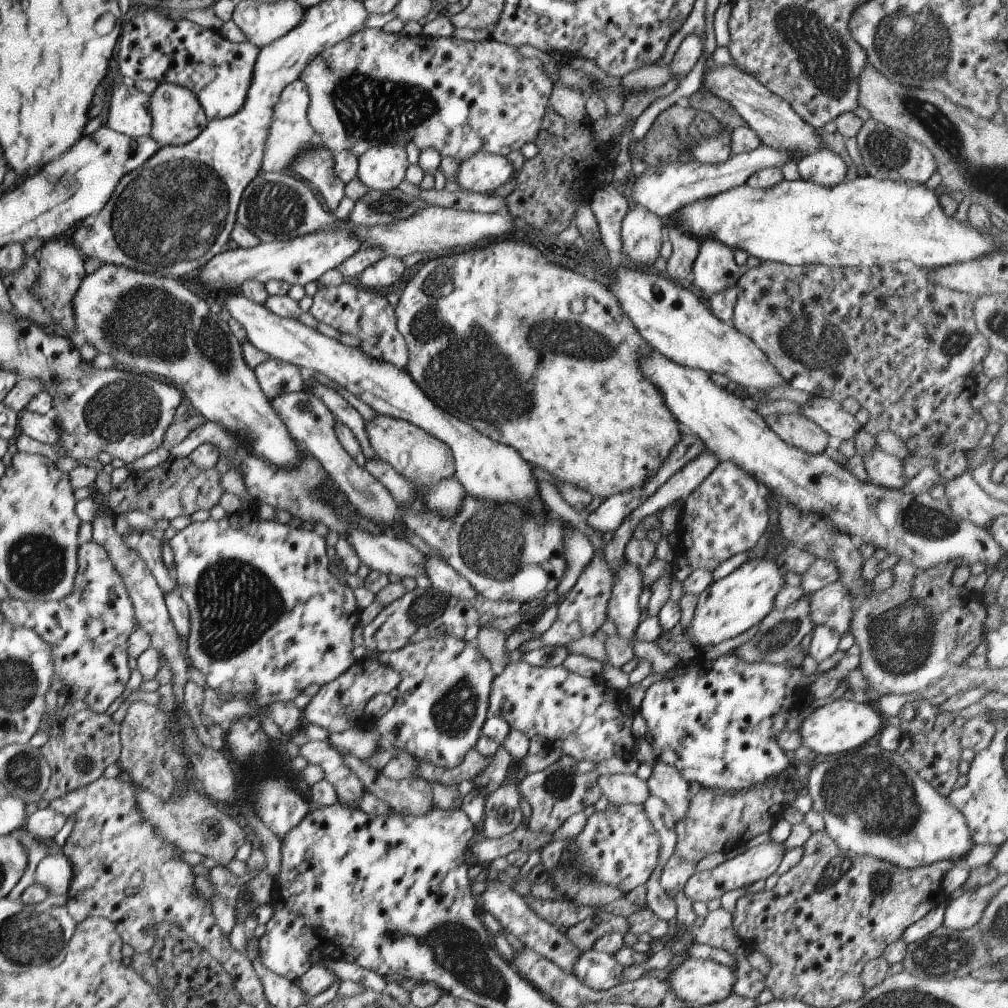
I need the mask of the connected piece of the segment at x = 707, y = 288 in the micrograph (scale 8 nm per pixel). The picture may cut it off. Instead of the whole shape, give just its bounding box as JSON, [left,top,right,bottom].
[691,240,743,299]

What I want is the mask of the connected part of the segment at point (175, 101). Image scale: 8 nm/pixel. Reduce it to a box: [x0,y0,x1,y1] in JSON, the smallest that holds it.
[148,83,208,146]

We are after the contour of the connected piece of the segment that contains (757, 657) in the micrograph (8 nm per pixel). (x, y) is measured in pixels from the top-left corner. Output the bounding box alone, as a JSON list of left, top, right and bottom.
[735,592,812,666]

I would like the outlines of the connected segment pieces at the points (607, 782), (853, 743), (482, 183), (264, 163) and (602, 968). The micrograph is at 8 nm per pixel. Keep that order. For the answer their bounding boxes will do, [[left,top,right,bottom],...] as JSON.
[[598,774,651,806],[798,700,884,756],[455,152,515,194],[261,79,317,172],[571,950,623,991]]

